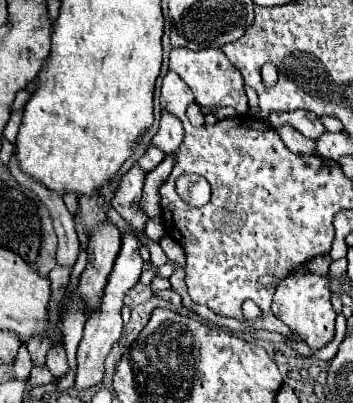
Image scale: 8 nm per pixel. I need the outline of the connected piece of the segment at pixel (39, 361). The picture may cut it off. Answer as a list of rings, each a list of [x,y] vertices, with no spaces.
[[[31,338],[27,342],[27,350],[31,354],[31,360],[33,364],[37,366],[45,366],[45,360],[47,360],[47,350],[51,348],[51,340],[49,338]]]

